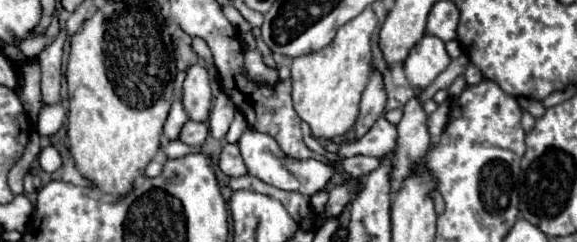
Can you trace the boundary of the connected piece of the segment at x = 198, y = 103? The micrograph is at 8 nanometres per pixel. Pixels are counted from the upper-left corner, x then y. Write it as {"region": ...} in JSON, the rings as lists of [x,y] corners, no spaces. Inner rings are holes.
{"region":[[[201,63],[191,65],[187,69],[187,77],[183,83],[183,107],[189,113],[193,121],[207,121],[209,119],[209,109],[211,109],[211,83],[209,83],[209,73]]]}

